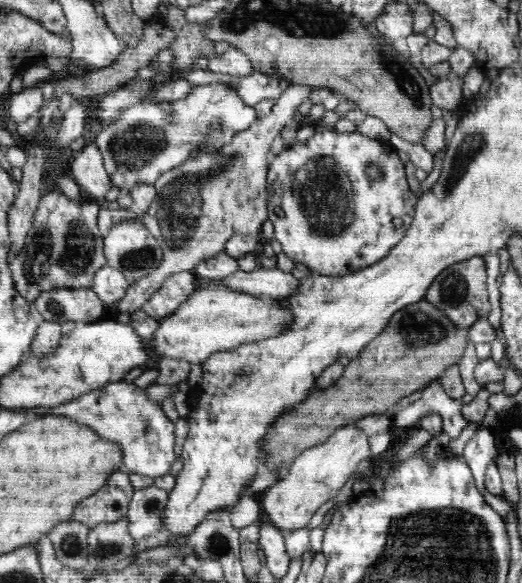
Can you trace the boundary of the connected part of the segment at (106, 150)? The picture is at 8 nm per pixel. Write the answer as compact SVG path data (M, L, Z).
M205 84L191 88L183 100L168 105L149 102L127 106L119 118L99 130L94 144L101 152L111 186L130 192L139 182L154 182L169 170L182 166L203 140L209 138L211 126L218 124L229 136L247 130L257 119L254 106L247 106L227 84Z

